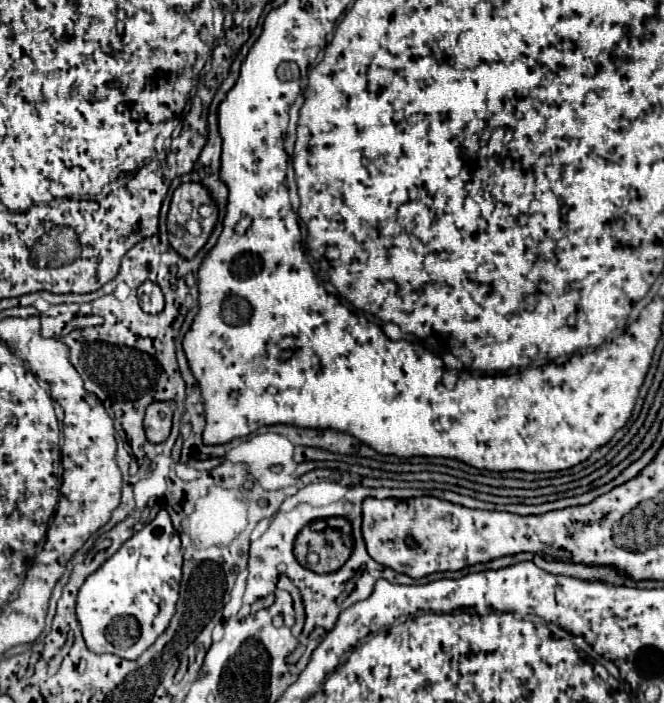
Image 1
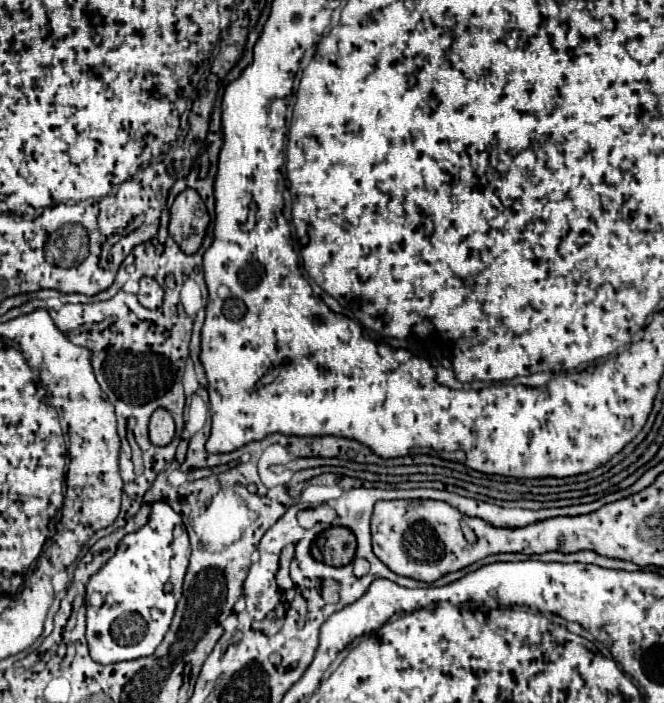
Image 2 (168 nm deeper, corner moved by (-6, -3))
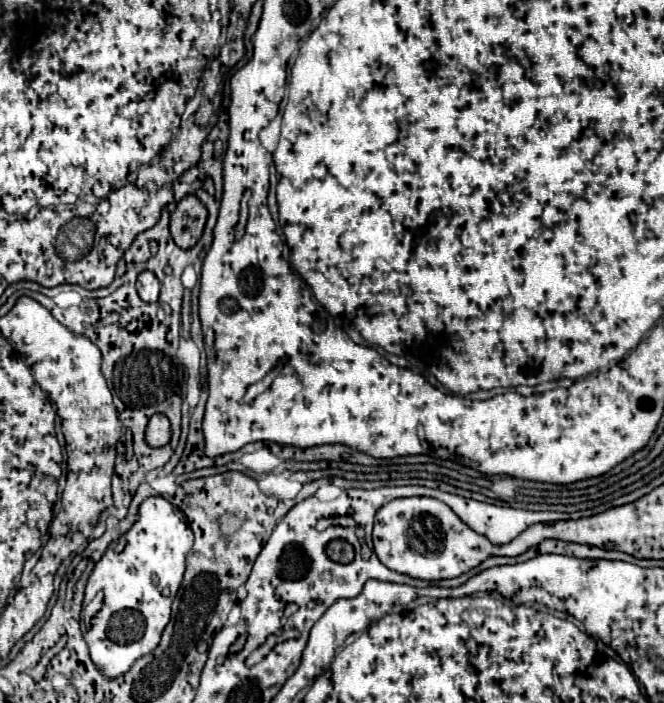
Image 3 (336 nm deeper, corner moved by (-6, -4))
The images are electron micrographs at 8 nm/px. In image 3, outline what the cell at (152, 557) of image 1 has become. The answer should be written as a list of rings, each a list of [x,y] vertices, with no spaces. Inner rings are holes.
[[[151,496],[141,502],[139,518],[129,528],[129,532],[125,532],[125,538],[127,538],[127,544],[123,552],[117,554],[113,548],[109,548],[103,554],[103,558],[95,564],[85,590],[85,604],[91,602],[99,592],[103,592],[101,610],[91,618],[91,628],[83,634],[83,638],[89,644],[91,660],[101,670],[101,674],[109,680],[125,674],[135,660],[149,654],[159,644],[161,632],[169,622],[171,602],[183,580],[185,558],[193,548],[193,532],[189,528],[187,516],[161,496]]]

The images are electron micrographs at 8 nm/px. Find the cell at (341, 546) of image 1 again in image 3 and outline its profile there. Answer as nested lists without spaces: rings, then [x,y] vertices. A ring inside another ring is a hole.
[[[333,540],[329,546],[327,546],[327,556],[335,562],[341,562],[341,564],[349,564],[355,556],[355,550],[349,542],[345,540]]]

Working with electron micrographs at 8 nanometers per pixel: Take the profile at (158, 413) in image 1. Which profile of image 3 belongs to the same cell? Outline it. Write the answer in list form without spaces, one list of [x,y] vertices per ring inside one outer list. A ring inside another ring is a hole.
[[[153,414],[145,430],[145,442],[153,448],[159,448],[159,446],[169,444],[169,440],[171,440],[169,418],[163,414]]]

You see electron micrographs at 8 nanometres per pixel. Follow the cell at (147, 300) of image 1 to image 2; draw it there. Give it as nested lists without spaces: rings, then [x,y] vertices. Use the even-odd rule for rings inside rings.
[[[143,277],[141,279],[141,289],[137,293],[139,303],[147,309],[159,309],[163,303],[163,289],[153,277]]]

